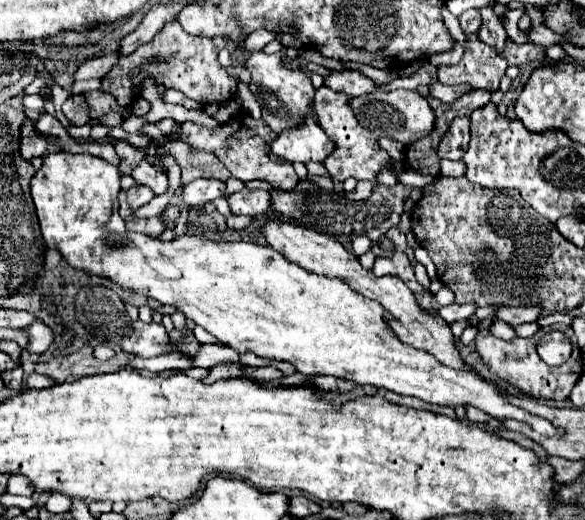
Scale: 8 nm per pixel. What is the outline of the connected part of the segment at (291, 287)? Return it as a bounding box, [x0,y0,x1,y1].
[31,151,563,437]

